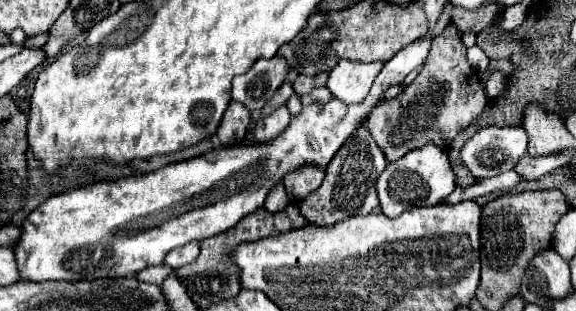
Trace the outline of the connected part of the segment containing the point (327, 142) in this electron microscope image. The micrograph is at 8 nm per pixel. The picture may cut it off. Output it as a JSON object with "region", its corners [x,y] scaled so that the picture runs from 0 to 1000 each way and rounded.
{"region":[[[736,116],[722,138],[712,138],[708,151],[701,151],[698,164],[691,164],[663,222],[663,235],[653,248],[646,273],[646,293],[639,299],[639,318],[632,318],[632,331],[622,331],[622,338],[601,338],[601,331],[590,331],[587,318],[573,318],[566,338],[552,338],[552,331],[542,331],[535,344],[528,344],[521,357],[521,370],[507,376],[507,395],[479,441],[472,447],[472,460],[424,460],[424,466],[403,466],[403,473],[382,473],[382,479],[372,479],[372,486],[361,486],[354,498],[344,498],[337,511],[326,511],[326,518],[313,518],[313,524],[299,524],[299,531],[288,531],[274,550],[264,550],[264,556],[253,556],[253,563],[243,563],[243,569],[219,569],[219,576],[208,576],[208,582],[198,582],[198,588],[163,588],[163,595],[153,595],[153,601],[139,601],[139,608],[125,608],[125,614],[115,614],[115,621],[104,621],[104,627],[94,627],[87,633],[83,646],[76,646],[66,672],[59,672],[45,711],[42,711],[42,743],[38,743],[38,762],[35,762],[35,781],[28,788],[28,846],[31,846],[31,871],[35,871],[35,891],[45,897],[45,904],[139,904],[139,897],[184,897],[184,891],[226,891],[233,878],[240,878],[243,865],[257,859],[257,852],[278,852],[281,833],[288,826],[292,807],[306,801],[306,794],[316,794],[330,775],[351,775],[358,762],[372,762],[372,756],[382,756],[396,736],[403,736],[420,698],[448,678],[455,659],[458,659],[458,640],[465,633],[465,614],[472,601],[479,601],[479,588],[486,588],[500,556],[528,537],[528,531],[549,531],[549,537],[566,537],[576,505],[587,492],[587,479],[604,453],[604,441],[625,408],[625,395],[639,376],[639,363],[667,325],[667,293],[681,273],[691,273],[701,260],[701,248],[729,203],[736,203],[740,177],[743,177],[743,158],[747,158],[750,122]]]}

